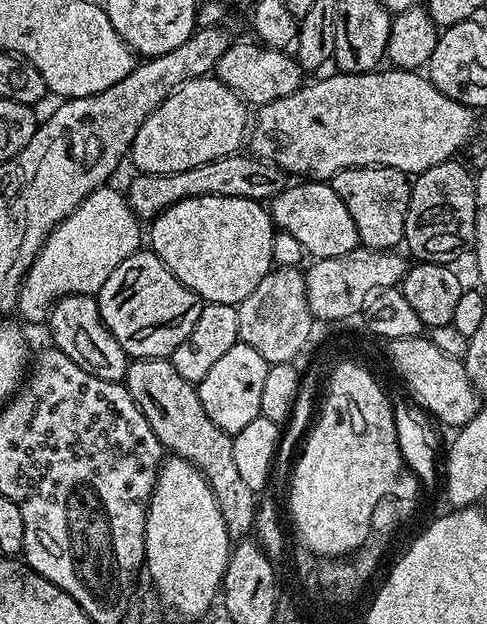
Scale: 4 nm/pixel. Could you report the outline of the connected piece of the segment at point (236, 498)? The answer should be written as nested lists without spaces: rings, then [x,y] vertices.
[[[131,358],[126,365],[124,382],[140,413],[144,413],[148,425],[152,425],[152,433],[156,433],[163,448],[170,455],[179,455],[181,459],[187,459],[193,467],[200,469],[200,473],[214,490],[216,503],[220,505],[220,515],[224,517],[231,540],[241,541],[247,538],[255,530],[255,516],[259,506],[256,493],[248,489],[247,483],[236,470],[236,460],[232,458],[232,437],[212,425],[212,417],[204,413],[197,386],[184,381],[184,377],[180,377],[180,373],[176,373],[176,369],[170,364],[169,358]]]

